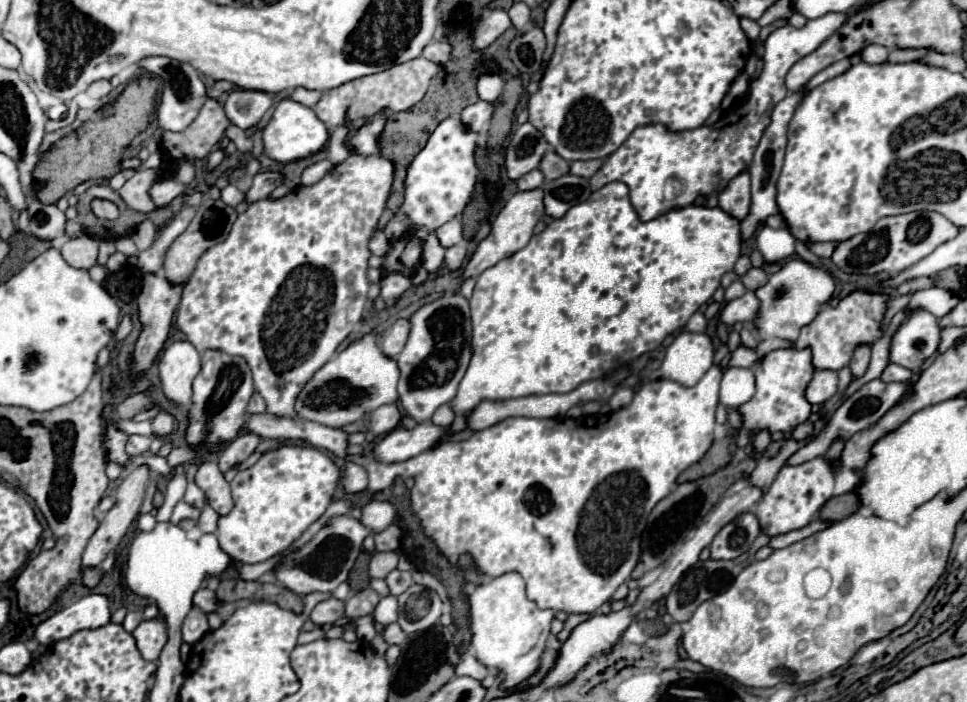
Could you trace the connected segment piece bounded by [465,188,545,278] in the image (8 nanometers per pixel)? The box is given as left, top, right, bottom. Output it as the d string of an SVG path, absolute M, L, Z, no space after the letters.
M535 188L531 192L517 192L507 202L507 206L499 212L499 216L497 216L497 220L495 220L495 224L491 228L491 234L477 246L473 258L465 264L465 276L467 278L479 276L485 268L497 264L501 258L507 258L513 252L517 252L519 248L523 248L529 242L529 238L533 236L533 228L541 220L543 214L545 214L545 208L543 208L543 188Z

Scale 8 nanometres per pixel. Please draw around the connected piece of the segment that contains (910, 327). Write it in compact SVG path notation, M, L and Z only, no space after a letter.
M923 308L907 310L907 318L893 334L889 360L909 370L919 370L935 354L941 342L941 328L937 318Z

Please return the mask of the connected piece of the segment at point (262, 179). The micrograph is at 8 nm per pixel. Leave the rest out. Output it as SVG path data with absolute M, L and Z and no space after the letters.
M273 170L273 172L259 172L255 174L253 178L253 186L251 190L247 192L247 202L257 202L261 198L267 198L279 184L283 184L285 176L279 172L279 170Z

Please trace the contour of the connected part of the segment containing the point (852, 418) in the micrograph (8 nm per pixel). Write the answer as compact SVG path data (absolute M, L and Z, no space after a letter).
M881 380L867 382L863 388L859 388L855 394L851 394L849 398L843 400L843 404L837 408L837 412L825 424L823 432L819 436L815 436L807 446L799 448L799 452L795 452L795 456L791 456L791 460L787 460L787 464L797 466L797 464L803 464L807 460L813 460L815 456L825 456L827 448L833 444L833 440L837 440L837 438L849 440L855 432L861 432L861 430L875 426L883 418L883 414L887 414L895 404L899 404L907 394L911 394L909 382L889 382L889 384L885 384Z

